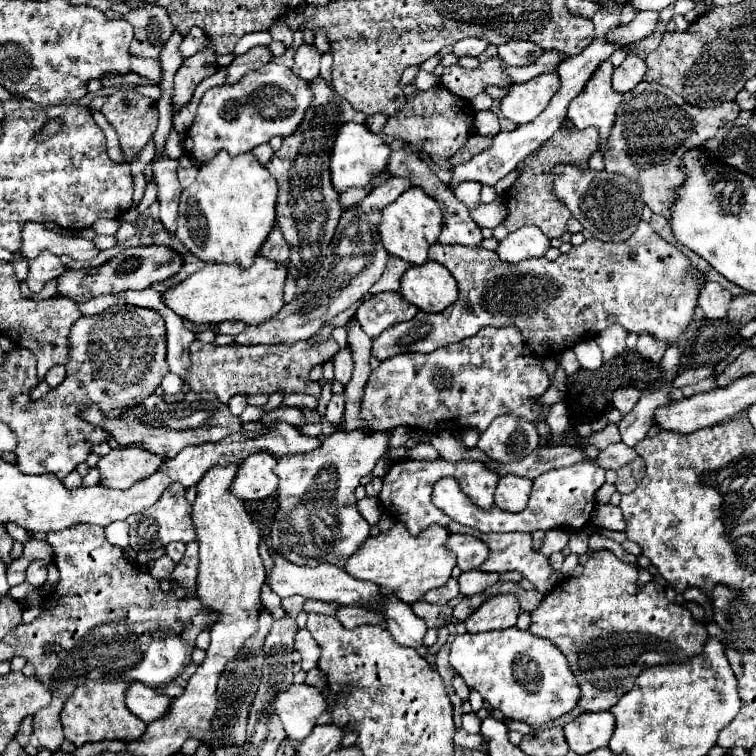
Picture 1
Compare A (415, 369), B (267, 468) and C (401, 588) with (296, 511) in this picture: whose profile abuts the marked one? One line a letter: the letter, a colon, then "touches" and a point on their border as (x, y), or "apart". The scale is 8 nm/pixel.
A: touches (381, 429)
B: touches (276, 475)
C: touches (354, 552)

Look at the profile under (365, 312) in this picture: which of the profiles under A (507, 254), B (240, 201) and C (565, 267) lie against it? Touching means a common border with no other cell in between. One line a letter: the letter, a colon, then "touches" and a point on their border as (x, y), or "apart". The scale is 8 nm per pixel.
A: apart
B: apart
C: touches (396, 324)

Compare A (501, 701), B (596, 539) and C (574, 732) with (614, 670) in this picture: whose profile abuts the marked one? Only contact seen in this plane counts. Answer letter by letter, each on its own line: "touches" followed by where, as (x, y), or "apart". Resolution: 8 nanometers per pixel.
A: touches (563, 656)
B: touches (616, 556)
C: touches (596, 711)

